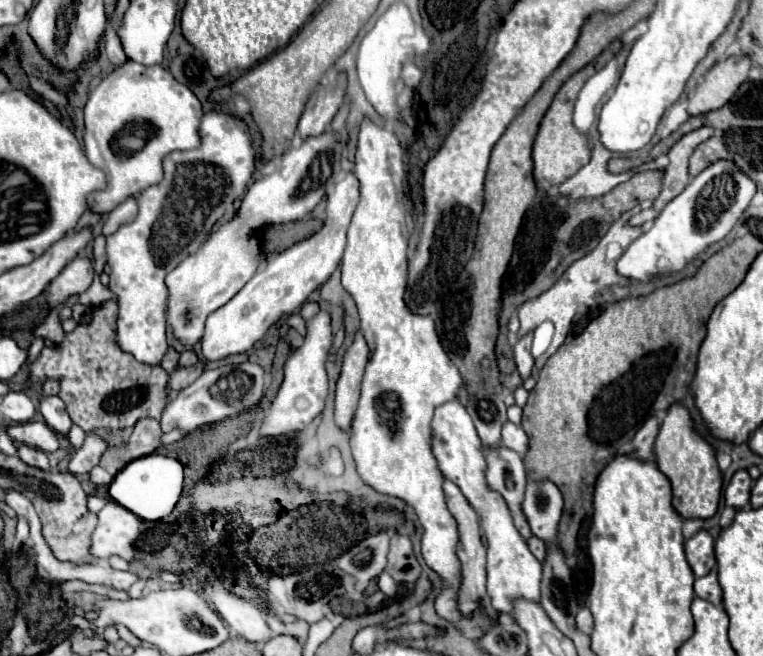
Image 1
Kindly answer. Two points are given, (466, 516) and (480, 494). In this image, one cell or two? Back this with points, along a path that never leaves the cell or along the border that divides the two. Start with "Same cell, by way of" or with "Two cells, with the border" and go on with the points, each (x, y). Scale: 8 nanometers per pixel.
Two cells, with the border (445, 479), (449, 479), (460, 488), (472, 509), (475, 509), (478, 514), (481, 532), (487, 547), (487, 593)

